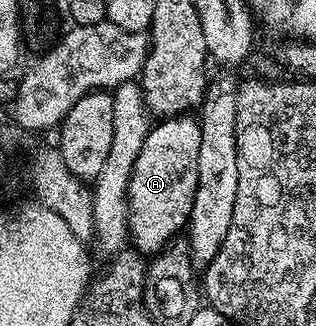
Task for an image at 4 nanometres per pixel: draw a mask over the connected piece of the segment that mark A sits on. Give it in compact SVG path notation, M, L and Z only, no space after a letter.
M179 115L159 120L144 139L140 155L132 167L128 183L128 241L133 248L143 255L157 255L187 228L192 215L192 203L196 199L196 159L200 155L199 118L194 115Z

